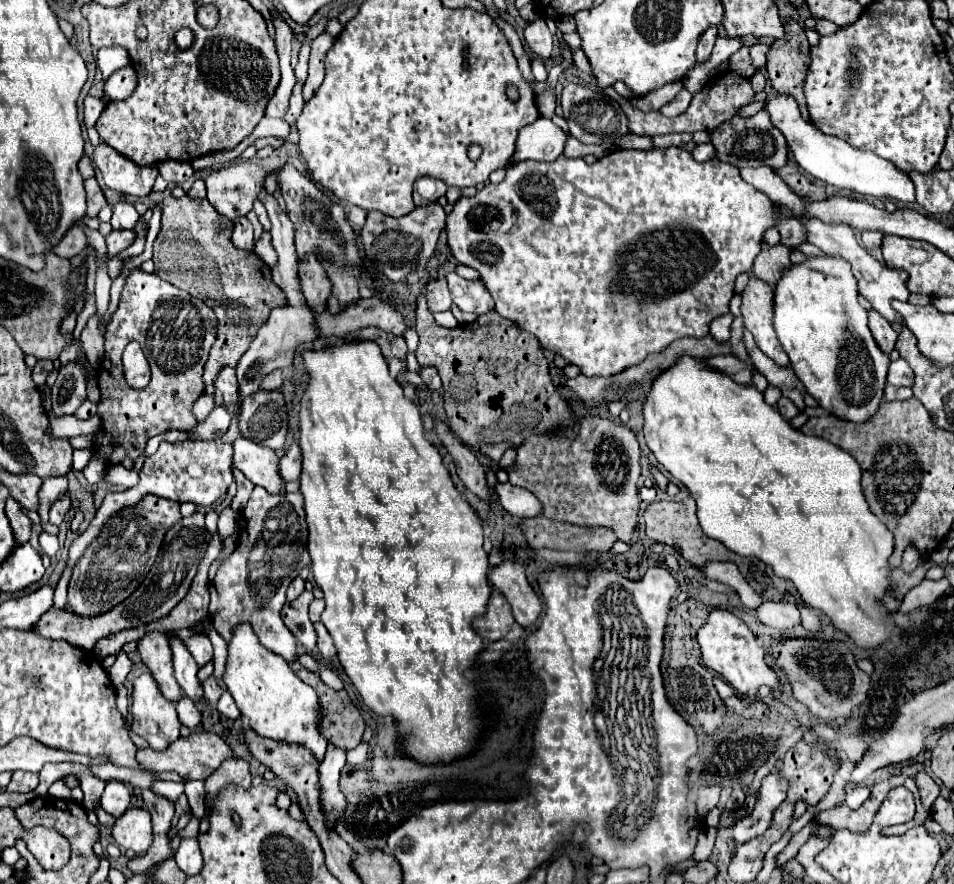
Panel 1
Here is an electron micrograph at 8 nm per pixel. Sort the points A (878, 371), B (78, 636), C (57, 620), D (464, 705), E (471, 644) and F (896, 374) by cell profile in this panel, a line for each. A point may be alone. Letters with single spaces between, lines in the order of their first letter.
A
B C
D E
F

